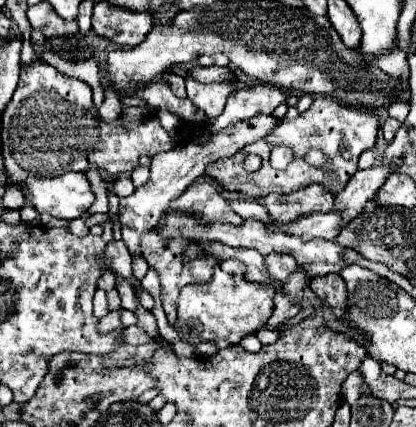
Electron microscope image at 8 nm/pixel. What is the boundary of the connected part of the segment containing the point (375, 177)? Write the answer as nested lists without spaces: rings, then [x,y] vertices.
[[[372,167],[364,171],[356,171],[350,179],[350,183],[344,187],[342,195],[336,195],[336,211],[342,217],[340,229],[344,229],[354,217],[362,213],[366,207],[366,201],[370,201],[376,191],[382,187],[386,175],[392,171],[388,167]]]

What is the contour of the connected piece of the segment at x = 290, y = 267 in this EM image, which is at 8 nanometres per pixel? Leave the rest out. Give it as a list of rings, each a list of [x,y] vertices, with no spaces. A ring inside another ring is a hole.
[[[270,253],[270,255],[266,255],[266,257],[264,257],[264,265],[268,267],[268,273],[270,273],[274,279],[278,279],[280,283],[284,283],[284,281],[290,277],[290,273],[298,267],[298,265],[294,263],[294,257],[282,255],[282,253]]]

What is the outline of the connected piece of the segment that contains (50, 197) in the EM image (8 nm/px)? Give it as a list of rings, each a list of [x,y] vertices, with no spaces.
[[[66,173],[54,179],[28,179],[24,185],[24,197],[36,205],[40,213],[50,213],[58,219],[78,219],[94,203],[94,193],[90,189],[86,173]]]

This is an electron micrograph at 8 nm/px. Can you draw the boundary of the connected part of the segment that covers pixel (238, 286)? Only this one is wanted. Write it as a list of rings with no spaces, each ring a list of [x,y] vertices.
[[[238,259],[222,261],[214,269],[214,279],[206,285],[190,285],[178,299],[178,321],[174,329],[190,343],[214,343],[218,349],[238,345],[242,337],[266,327],[274,311],[276,289],[266,283],[250,283],[244,277],[244,263]]]

